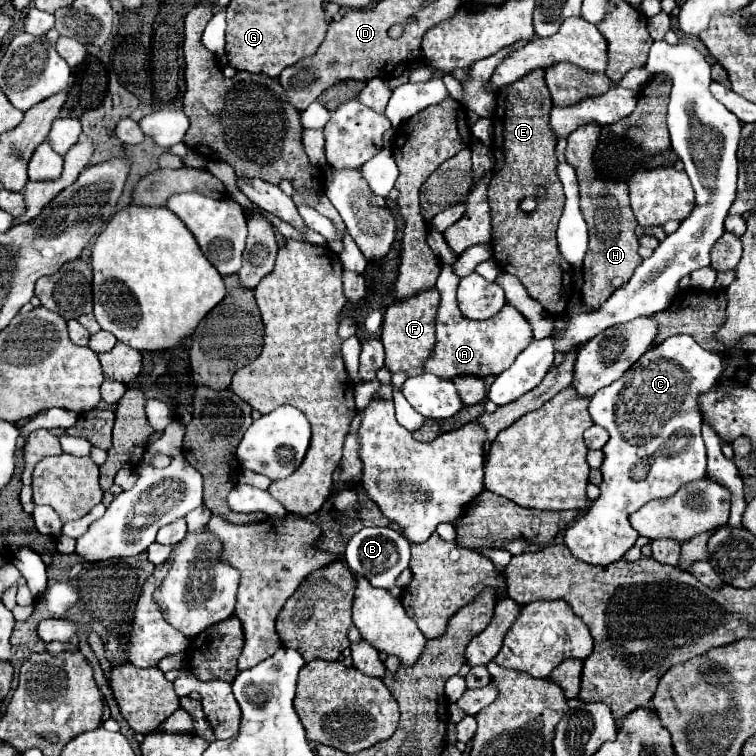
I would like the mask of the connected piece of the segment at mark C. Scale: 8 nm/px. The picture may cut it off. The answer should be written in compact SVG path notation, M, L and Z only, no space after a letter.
M675 335L651 347L631 369L627 369L627 373L623 373L623 377L619 377L619 381L599 389L599 393L589 399L589 415L593 423L605 427L611 437L603 447L605 461L601 465L601 495L597 501L593 501L591 509L581 515L565 533L565 545L577 559L593 565L609 565L619 561L639 537L639 533L629 525L629 515L647 501L671 497L683 485L699 481L705 475L707 459L701 439L701 413L697 399L717 383L721 371L723 363L719 353L705 351L687 335Z

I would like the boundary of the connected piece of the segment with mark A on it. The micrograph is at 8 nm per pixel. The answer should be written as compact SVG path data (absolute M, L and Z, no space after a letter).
M443 263L441 275L435 285L435 289L441 295L439 309L437 309L437 323L435 323L437 341L431 351L431 357L427 357L423 365L423 373L433 373L447 381L459 375L475 375L475 377L499 375L501 371L511 367L515 357L533 341L531 327L525 321L525 317L511 305L505 305L501 313L485 321L471 321L463 317L457 307L457 297L455 297L457 285L459 285L459 277L455 275L453 265Z

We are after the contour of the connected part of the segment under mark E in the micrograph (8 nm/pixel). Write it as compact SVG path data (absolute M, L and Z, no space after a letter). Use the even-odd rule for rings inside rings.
M535 69L531 73L527 73L523 79L499 89L495 93L495 113L491 117L493 121L493 155L495 155L495 169L493 169L493 179L489 185L489 207L491 207L491 217L493 217L493 257L499 265L501 271L507 271L511 275L515 275L523 287L527 289L527 293L539 301L543 305L543 309L551 315L565 315L567 311L567 303L573 295L573 287L571 287L571 265L561 257L559 249L557 249L557 241L555 241L555 229L559 223L559 217L563 213L563 205L565 205L565 195L563 195L563 187L561 181L557 177L557 157L555 157L555 135L549 127L549 109L553 107L551 103L551 95L549 89L545 85L543 79L543 69ZM543 185L547 195L545 199L537 199L535 189ZM527 197L535 197L537 199L537 209L531 213L525 213L519 209L521 201Z

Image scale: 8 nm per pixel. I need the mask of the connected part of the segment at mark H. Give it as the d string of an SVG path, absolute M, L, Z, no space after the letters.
M581 125L571 137L567 137L567 163L573 165L579 179L581 193L581 213L589 227L589 251L583 261L583 289L581 301L587 307L601 307L619 287L623 287L633 271L641 265L641 255L637 253L639 243L635 235L635 215L629 205L629 191L625 183L605 183L595 177L593 151L599 139L599 125Z

